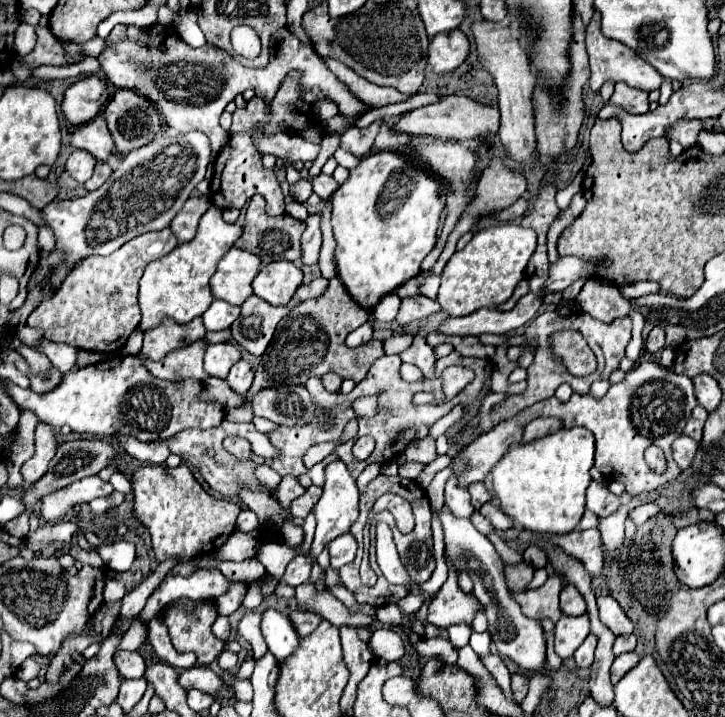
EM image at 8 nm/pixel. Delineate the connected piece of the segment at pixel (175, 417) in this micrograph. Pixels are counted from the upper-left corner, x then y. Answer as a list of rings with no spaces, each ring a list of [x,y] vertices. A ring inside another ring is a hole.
[[[117,356],[103,360],[81,370],[63,374],[63,380],[55,390],[45,394],[33,392],[31,388],[19,388],[11,380],[3,380],[3,388],[19,410],[31,410],[39,422],[49,424],[55,432],[61,426],[71,426],[77,434],[107,436],[127,434],[143,442],[165,440],[185,428],[215,428],[225,418],[219,402],[199,402],[199,380],[169,382],[155,378],[137,356]]]

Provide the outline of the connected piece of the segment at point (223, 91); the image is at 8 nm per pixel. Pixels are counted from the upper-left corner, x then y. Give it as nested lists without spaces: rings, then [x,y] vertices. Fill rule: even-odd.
[[[119,24],[111,30],[107,42],[109,46],[99,54],[99,62],[103,72],[107,74],[109,82],[113,82],[117,88],[135,90],[137,94],[143,94],[147,100],[155,102],[159,108],[163,120],[175,128],[181,134],[187,134],[191,130],[199,130],[207,134],[211,140],[213,158],[219,154],[221,146],[227,144],[227,130],[221,128],[219,116],[225,110],[225,106],[243,90],[253,88],[255,94],[269,106],[281,80],[291,70],[301,70],[301,88],[307,102],[315,104],[319,98],[331,98],[339,106],[339,114],[365,114],[369,106],[359,100],[335,74],[327,68],[321,56],[315,54],[311,46],[303,46],[287,28],[279,30],[271,38],[271,58],[267,68],[245,68],[239,62],[235,62],[227,52],[219,50],[217,46],[205,44],[201,48],[191,48],[185,44],[179,34],[171,26],[155,24],[149,32],[147,42],[129,42],[125,38],[125,26]],[[307,66],[307,70],[303,70]]]

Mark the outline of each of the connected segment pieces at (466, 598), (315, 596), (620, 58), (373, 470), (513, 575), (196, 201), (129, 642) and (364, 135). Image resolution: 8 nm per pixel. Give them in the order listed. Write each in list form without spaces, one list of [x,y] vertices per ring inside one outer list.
[[[449,572],[447,582],[441,586],[439,594],[435,596],[435,600],[429,606],[427,620],[439,628],[453,626],[455,622],[467,622],[467,626],[469,626],[473,620],[473,614],[479,610],[479,606],[481,604],[477,602],[477,598],[459,590],[455,572]]]
[[[307,582],[297,586],[297,600],[299,600],[299,604],[305,604],[307,610],[315,610],[315,612],[319,612],[319,616],[323,614],[323,618],[329,620],[335,626],[341,626],[341,624],[347,624],[347,626],[367,626],[367,624],[375,622],[375,618],[371,618],[371,616],[351,614],[345,608],[345,604],[339,602],[329,590],[315,592],[313,584]]]
[[[595,12],[589,26],[587,26],[587,38],[585,38],[585,44],[587,44],[587,54],[589,54],[589,70],[591,70],[591,76],[589,76],[589,88],[593,92],[597,92],[601,88],[601,84],[605,80],[613,80],[613,82],[627,82],[629,86],[633,88],[641,88],[641,90],[659,90],[661,84],[663,84],[663,76],[651,66],[647,64],[635,50],[627,48],[625,44],[617,42],[617,40],[611,40],[607,36],[603,36],[601,32],[601,14]]]
[[[369,464],[369,466],[359,474],[359,478],[357,478],[357,486],[359,486],[359,492],[361,492],[361,494],[363,494],[363,490],[367,488],[367,484],[369,484],[373,478],[379,476],[379,470],[381,470],[379,464]]]
[[[519,562],[517,566],[505,566],[507,586],[513,592],[527,590],[527,584],[533,580],[533,572],[535,572],[535,568],[531,564],[527,564],[527,562]]]
[[[191,196],[185,202],[183,210],[179,210],[179,214],[171,222],[171,232],[175,234],[175,238],[179,242],[189,242],[191,238],[195,238],[197,224],[209,208],[211,208],[209,196]]]
[[[137,616],[135,622],[131,622],[129,630],[125,632],[123,642],[119,644],[119,650],[137,650],[137,648],[145,642],[147,630],[149,630],[149,628],[147,628],[147,622],[145,622],[141,616]]]
[[[377,120],[377,122],[373,122],[367,128],[351,128],[351,130],[345,130],[341,134],[341,148],[347,150],[347,152],[351,152],[357,158],[363,158],[365,154],[371,152],[373,140],[379,134],[379,126],[381,126],[381,122]]]

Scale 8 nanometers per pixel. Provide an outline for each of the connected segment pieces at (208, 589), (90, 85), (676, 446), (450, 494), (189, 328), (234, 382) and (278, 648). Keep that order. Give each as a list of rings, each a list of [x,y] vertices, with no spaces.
[[[217,568],[213,570],[197,570],[193,576],[171,576],[167,578],[147,600],[145,608],[141,610],[143,618],[151,620],[159,614],[169,602],[177,598],[189,600],[213,600],[227,592],[231,580],[227,580]]]
[[[85,76],[67,88],[63,100],[63,114],[73,126],[91,122],[107,104],[109,92],[105,80],[99,76]]]
[[[681,436],[673,442],[673,458],[675,462],[685,470],[691,466],[695,454],[699,450],[699,444],[693,440],[693,438],[687,438],[687,436]]]
[[[453,474],[445,484],[445,506],[455,514],[455,518],[467,518],[469,520],[475,512],[475,508],[469,502],[467,488],[461,488]]]
[[[193,318],[187,324],[177,324],[173,320],[165,320],[161,326],[145,332],[145,340],[141,353],[151,360],[163,360],[169,352],[177,348],[185,348],[195,340],[205,336],[203,318]]]
[[[239,360],[239,362],[233,366],[233,370],[229,372],[227,384],[229,384],[233,390],[237,390],[239,394],[245,394],[245,392],[249,390],[251,382],[253,382],[253,370],[251,370],[251,366],[249,366],[245,360]]]
[[[267,608],[261,614],[263,614],[261,632],[269,650],[275,654],[279,662],[287,660],[299,648],[301,642],[295,626],[289,622],[289,616],[275,608]]]

